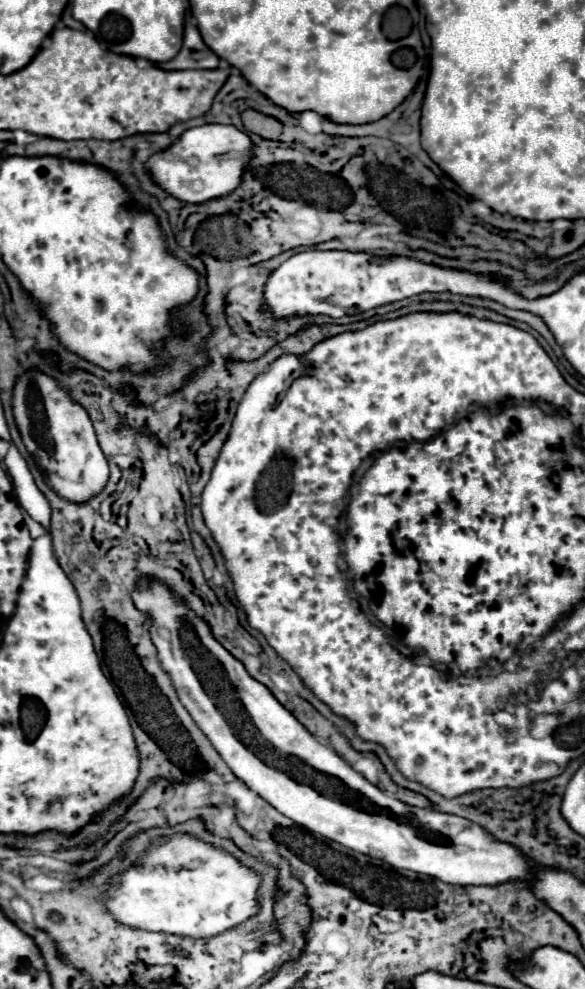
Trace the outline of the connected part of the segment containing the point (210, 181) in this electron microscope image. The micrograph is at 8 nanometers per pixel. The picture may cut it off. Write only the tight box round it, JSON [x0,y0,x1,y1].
[152,124,252,204]

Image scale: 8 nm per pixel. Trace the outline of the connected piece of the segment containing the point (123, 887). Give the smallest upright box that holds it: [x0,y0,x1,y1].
[102,836,258,938]

